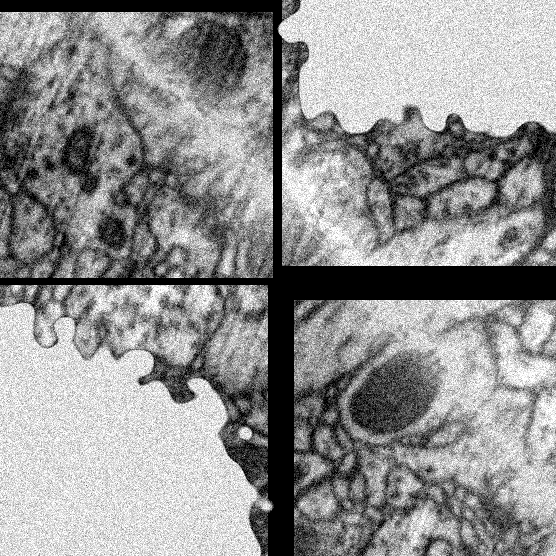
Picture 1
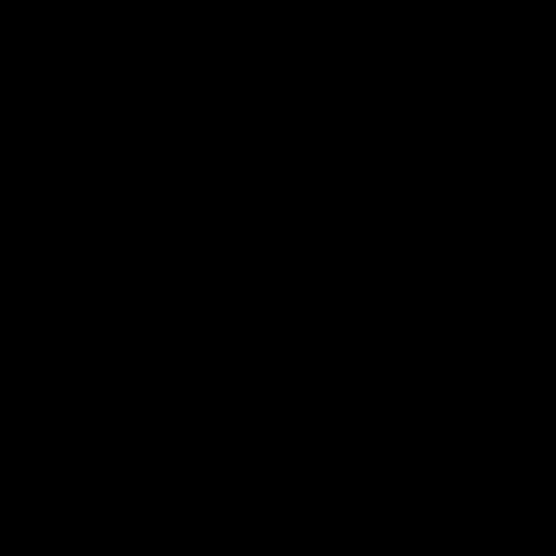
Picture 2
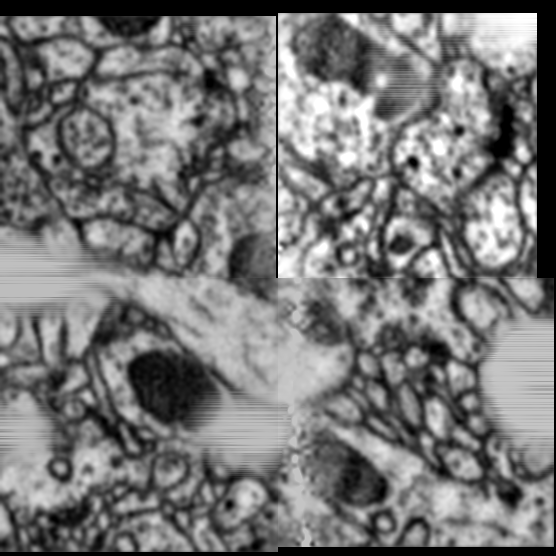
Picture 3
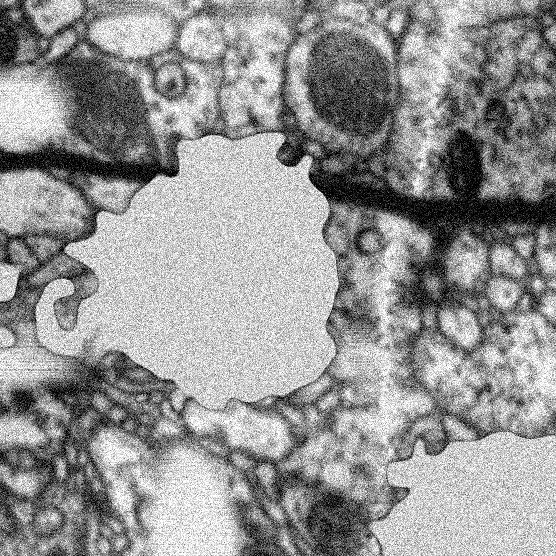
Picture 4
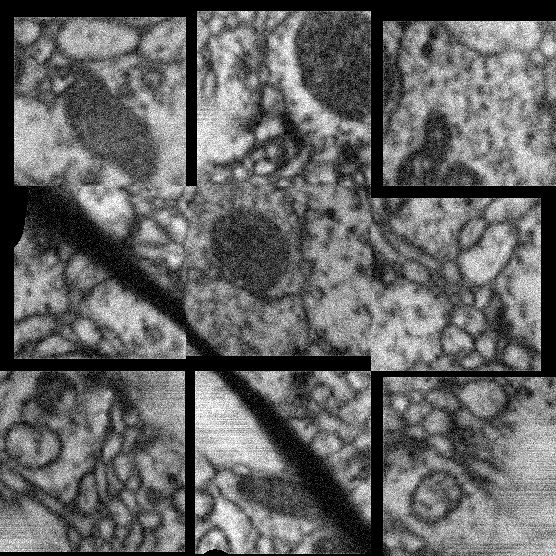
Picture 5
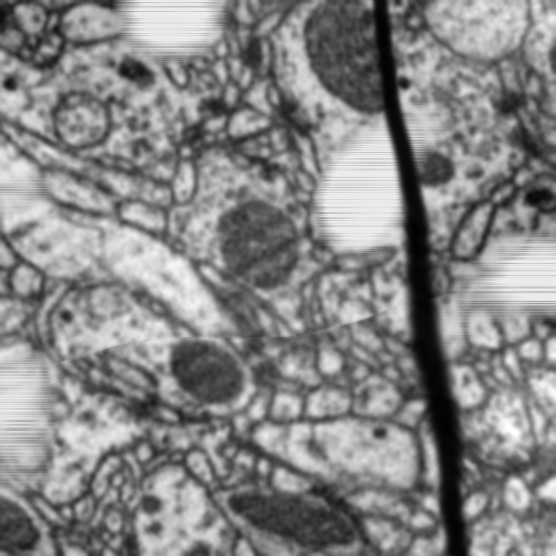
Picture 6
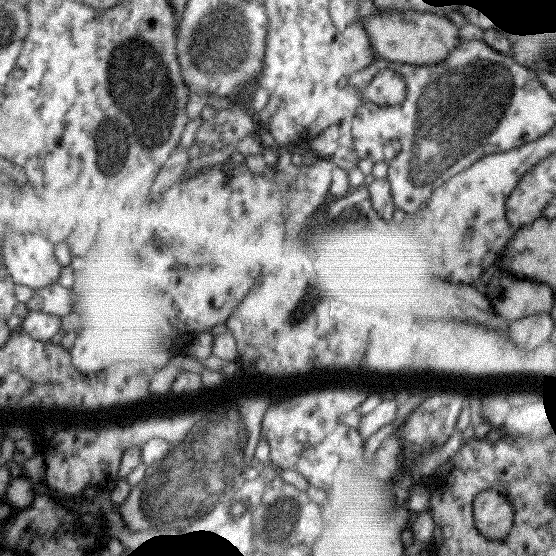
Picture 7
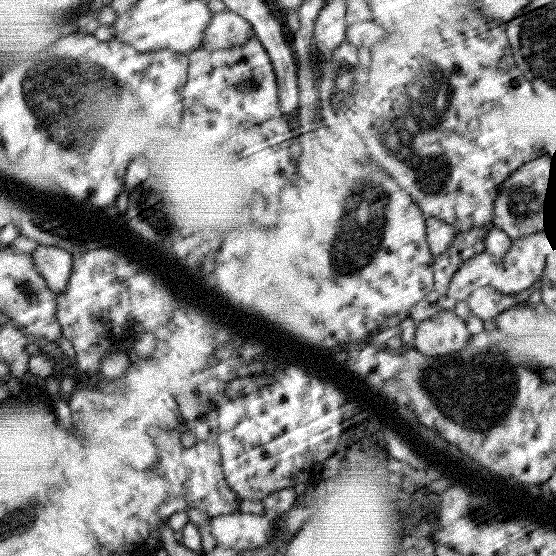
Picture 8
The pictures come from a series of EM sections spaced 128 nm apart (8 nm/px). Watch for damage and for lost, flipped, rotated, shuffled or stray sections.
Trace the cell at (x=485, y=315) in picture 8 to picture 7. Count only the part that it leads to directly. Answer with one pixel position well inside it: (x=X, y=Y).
(x=58, y=300)

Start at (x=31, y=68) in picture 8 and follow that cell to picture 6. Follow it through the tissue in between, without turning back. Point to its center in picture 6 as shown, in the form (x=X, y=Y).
(x=149, y=117)

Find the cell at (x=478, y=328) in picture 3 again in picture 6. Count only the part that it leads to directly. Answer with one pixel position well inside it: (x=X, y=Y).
(x=481, y=333)

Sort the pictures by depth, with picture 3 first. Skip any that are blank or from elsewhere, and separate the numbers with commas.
3, 1, 6, 5, 4, 7, 8

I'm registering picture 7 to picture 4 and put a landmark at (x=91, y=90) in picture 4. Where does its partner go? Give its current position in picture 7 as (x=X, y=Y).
(x=473, y=96)

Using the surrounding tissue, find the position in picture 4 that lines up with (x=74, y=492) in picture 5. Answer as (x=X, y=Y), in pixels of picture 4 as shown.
(x=43, y=499)

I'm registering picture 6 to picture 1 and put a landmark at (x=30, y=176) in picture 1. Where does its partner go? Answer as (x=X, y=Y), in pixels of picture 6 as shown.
(x=474, y=181)

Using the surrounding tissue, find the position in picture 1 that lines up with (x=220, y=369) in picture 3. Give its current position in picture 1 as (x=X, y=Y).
(x=343, y=375)

